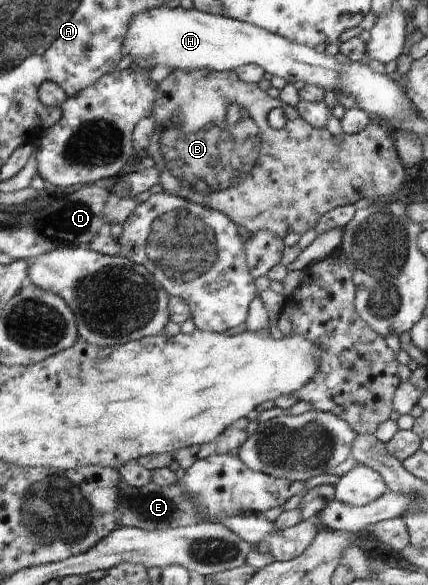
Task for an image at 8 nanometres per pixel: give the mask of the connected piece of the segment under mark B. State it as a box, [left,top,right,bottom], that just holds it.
[145,68,406,239]

